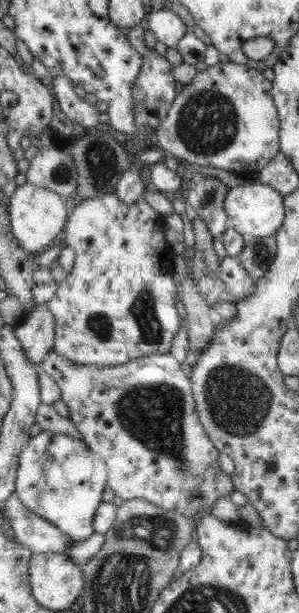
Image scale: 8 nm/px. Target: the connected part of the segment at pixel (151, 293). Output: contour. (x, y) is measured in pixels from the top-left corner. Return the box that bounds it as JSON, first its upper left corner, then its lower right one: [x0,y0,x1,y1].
[46,192,181,367]

